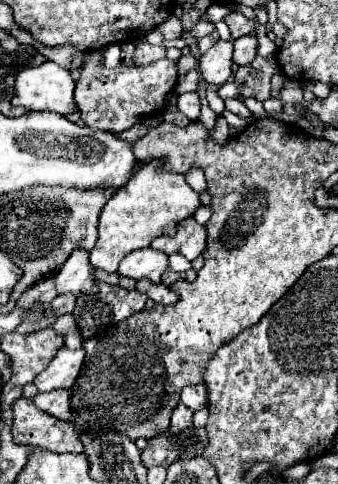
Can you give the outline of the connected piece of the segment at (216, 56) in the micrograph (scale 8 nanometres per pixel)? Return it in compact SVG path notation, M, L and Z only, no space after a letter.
M218 41L212 49L208 49L198 63L198 71L202 79L210 85L224 85L232 75L232 43Z

